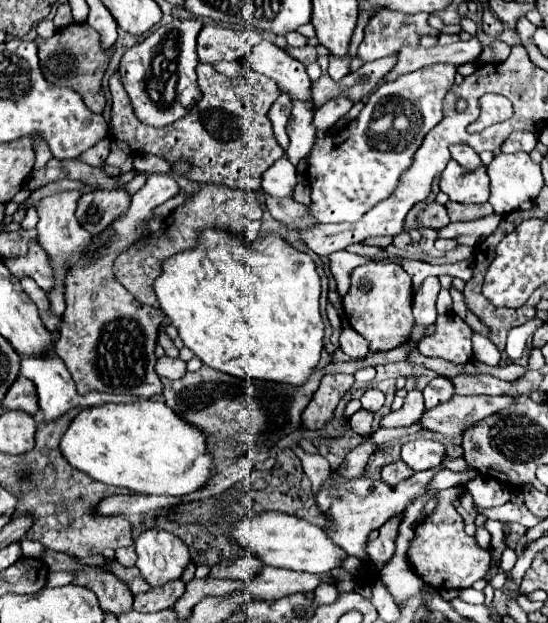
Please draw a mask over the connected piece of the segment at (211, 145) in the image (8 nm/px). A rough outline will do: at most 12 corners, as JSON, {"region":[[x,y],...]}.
{"region":[[197,65],[201,101],[153,129],[109,79],[111,137],[183,177],[255,191],[283,147],[279,89]]}

